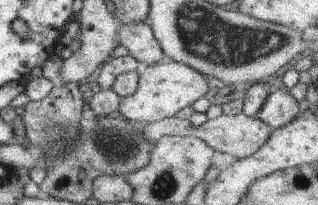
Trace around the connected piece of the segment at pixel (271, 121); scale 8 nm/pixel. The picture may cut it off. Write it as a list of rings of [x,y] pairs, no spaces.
[[[271,89],[259,108],[256,117],[271,129],[285,125],[298,112],[296,101],[287,89]]]

